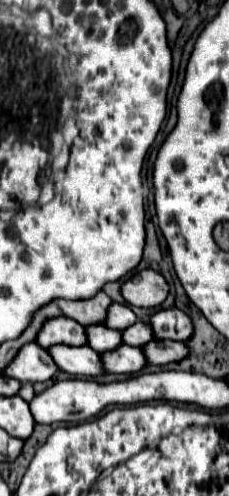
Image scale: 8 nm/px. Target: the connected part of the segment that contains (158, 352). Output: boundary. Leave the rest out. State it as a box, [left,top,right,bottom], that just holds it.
[143,340,187,364]

